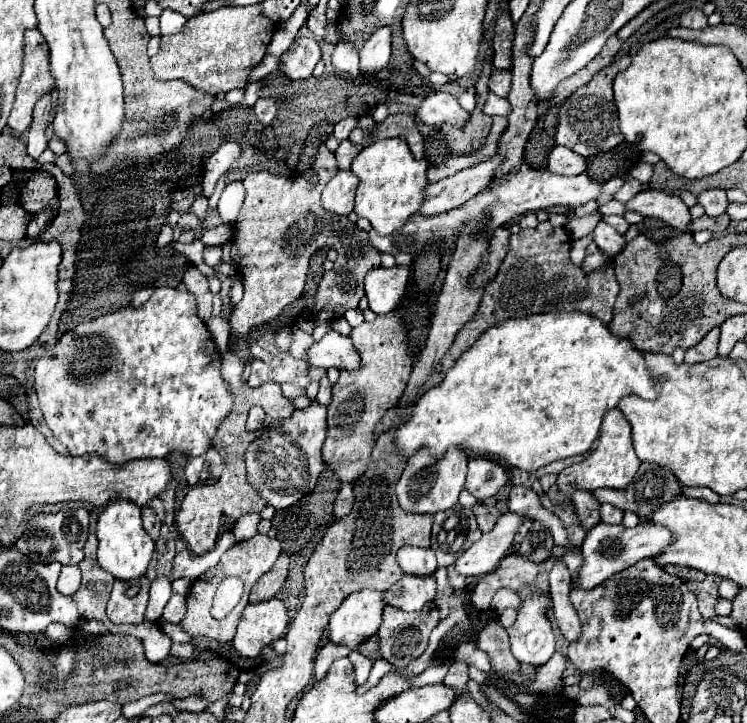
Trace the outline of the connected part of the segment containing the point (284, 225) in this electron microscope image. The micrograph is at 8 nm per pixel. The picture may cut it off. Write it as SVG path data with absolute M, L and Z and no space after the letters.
M325 144L319 146L311 170L315 172L313 178L249 172L243 180L247 198L233 226L233 244L241 256L237 272L245 284L245 296L235 304L229 318L235 338L243 338L253 326L273 320L287 304L301 296L309 258L321 248L337 250L339 260L335 260L335 268L321 278L313 310L315 324L341 318L349 308L357 308L357 302L365 296L365 274L381 266L381 252L369 242L369 236L347 216L325 212L319 202L323 188L339 172L335 156Z

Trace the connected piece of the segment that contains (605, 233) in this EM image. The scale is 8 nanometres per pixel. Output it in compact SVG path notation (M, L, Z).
M599 222L597 224L597 228L593 230L593 234L595 234L595 244L601 248L601 250L605 250L607 254L611 254L613 258L619 254L619 252L623 252L623 248L625 248L625 236L621 236L613 226L609 226L607 222Z

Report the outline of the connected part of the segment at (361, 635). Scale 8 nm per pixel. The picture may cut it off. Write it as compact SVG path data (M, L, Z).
M361 590L343 600L329 620L329 638L349 648L359 646L381 626L385 600L379 590Z

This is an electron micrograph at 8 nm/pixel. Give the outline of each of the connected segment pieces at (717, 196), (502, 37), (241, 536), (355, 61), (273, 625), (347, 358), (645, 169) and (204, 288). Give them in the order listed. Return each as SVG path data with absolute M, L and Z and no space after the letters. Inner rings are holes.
M707 190L707 192L701 192L697 198L699 198L699 204L705 208L705 214L709 216L721 216L729 206L725 190Z
M503 12L495 26L495 58L493 66L497 70L511 70L511 48L515 38L515 24L509 12Z
M249 514L249 516L243 516L241 520L235 522L235 528L233 528L233 534L237 540L249 540L257 534L257 524L261 522L261 516L259 514Z
M339 42L337 44L337 48L333 52L333 66L339 68L339 70L349 72L355 78L361 76L361 70L359 70L359 54L353 48L353 44L349 44L349 42Z
M279 598L259 604L247 604L233 638L235 650L245 658L257 658L265 646L285 636L289 624L287 608Z
M331 330L323 340L315 342L309 350L309 366L337 368L337 370L357 370L361 366L361 356L355 350L351 338Z
M639 162L637 166L633 166L631 170L629 170L629 176L631 178L635 178L635 180L639 180L639 182L649 182L649 176L653 174L653 166L651 164L645 164L645 162Z
M191 266L191 268L185 272L183 282L185 282L185 286L189 288L189 292L193 292L195 298L197 298L199 318L201 318L203 322L207 322L207 320L211 318L211 298L213 298L211 290L209 290L209 284L207 284L207 278L205 278L195 266Z

